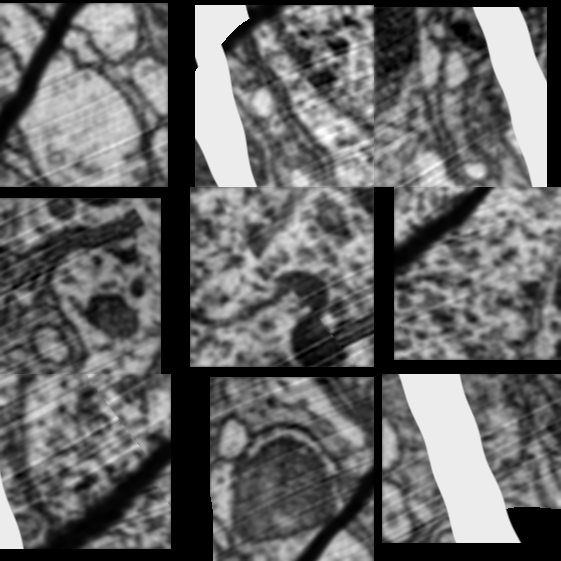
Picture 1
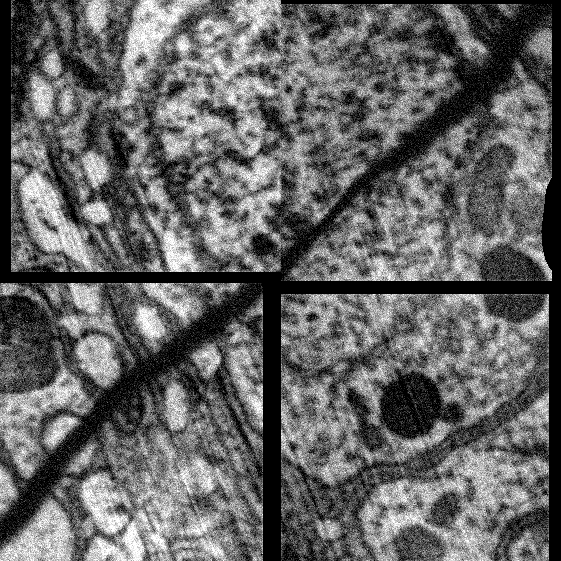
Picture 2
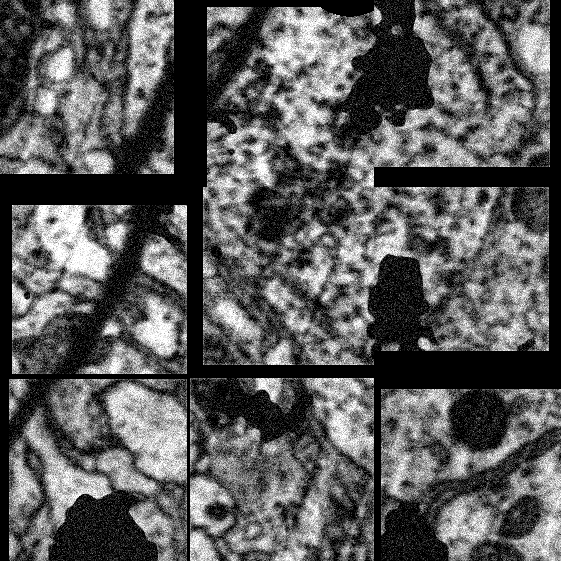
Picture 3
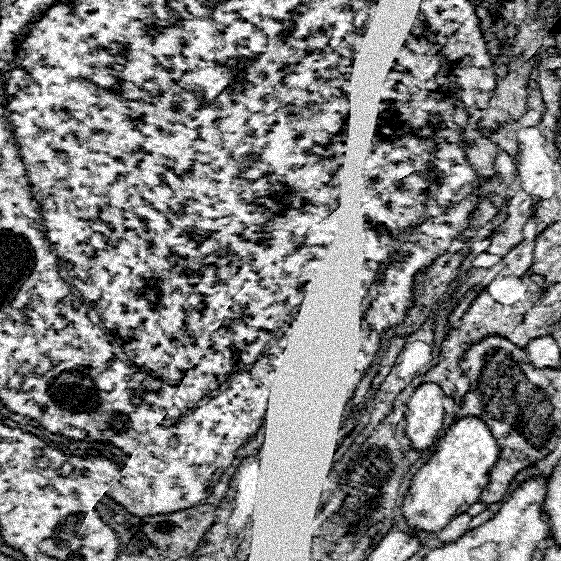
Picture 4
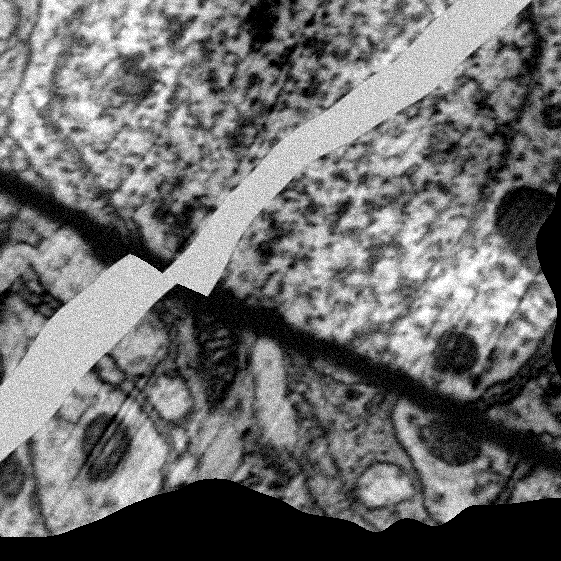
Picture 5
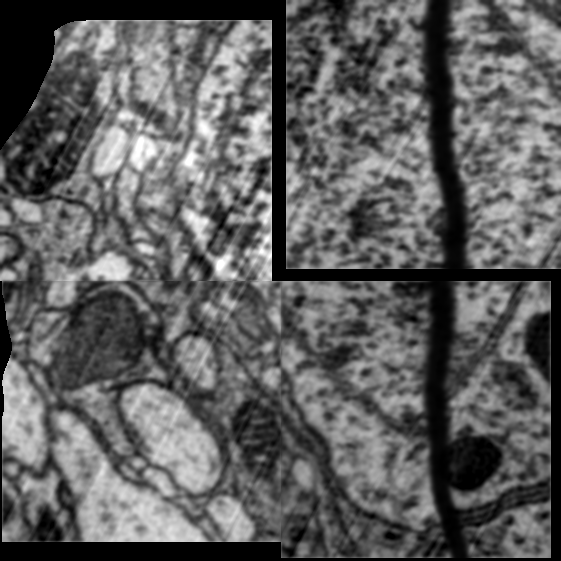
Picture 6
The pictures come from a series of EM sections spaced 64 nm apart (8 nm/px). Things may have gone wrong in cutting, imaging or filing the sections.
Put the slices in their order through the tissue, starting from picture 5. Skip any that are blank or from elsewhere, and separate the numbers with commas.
5, 4, 6, 1, 2, 3

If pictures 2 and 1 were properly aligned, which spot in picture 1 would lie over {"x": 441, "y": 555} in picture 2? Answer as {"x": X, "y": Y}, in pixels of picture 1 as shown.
{"x": 141, "y": 326}

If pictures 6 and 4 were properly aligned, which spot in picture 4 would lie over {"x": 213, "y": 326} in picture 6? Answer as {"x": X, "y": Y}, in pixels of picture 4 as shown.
{"x": 410, "y": 365}

